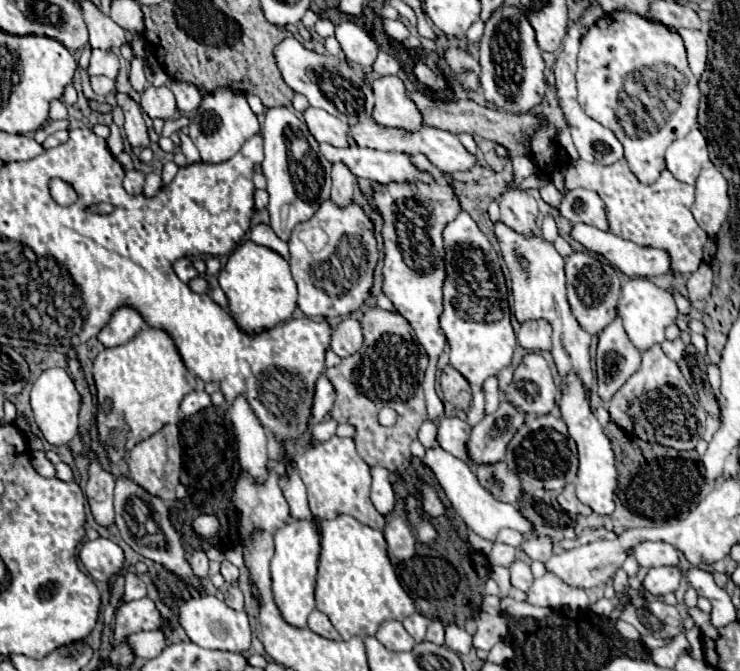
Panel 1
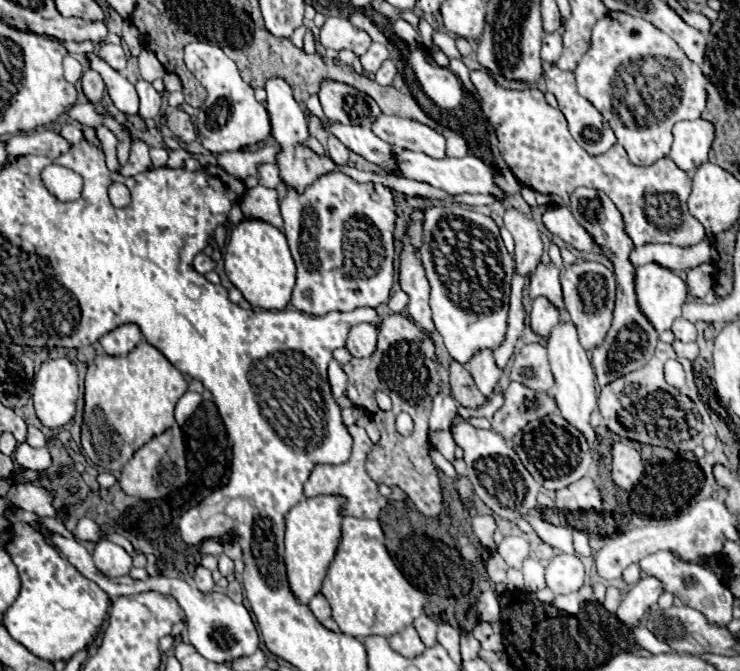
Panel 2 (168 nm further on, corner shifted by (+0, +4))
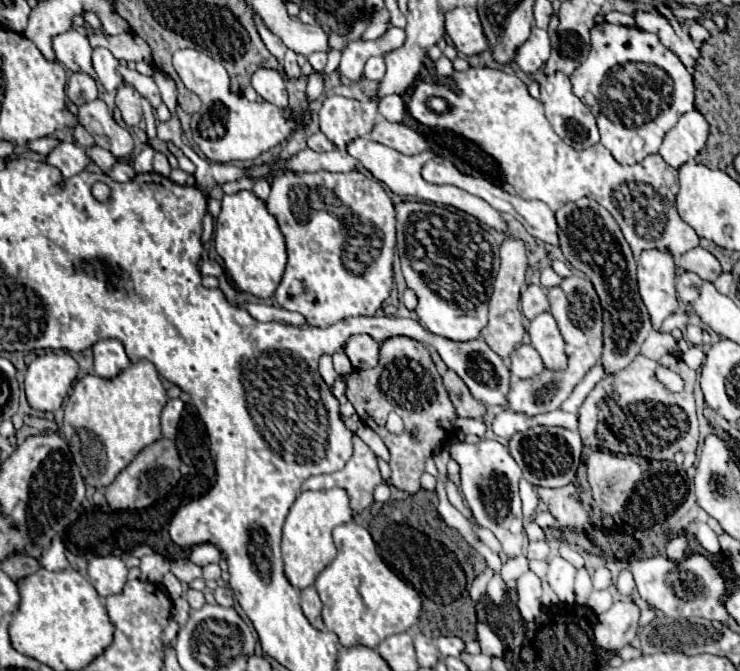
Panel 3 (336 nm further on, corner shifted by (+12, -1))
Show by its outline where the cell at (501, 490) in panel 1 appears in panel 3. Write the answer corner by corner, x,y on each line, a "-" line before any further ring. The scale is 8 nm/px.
480,440
480,444
452,444
450,446
452,460
460,466
460,490
468,508
472,510
476,522
494,532
500,540
506,556
520,556
524,546
524,528
522,528
522,502
518,496
520,468
514,458
508,454
506,446
498,440

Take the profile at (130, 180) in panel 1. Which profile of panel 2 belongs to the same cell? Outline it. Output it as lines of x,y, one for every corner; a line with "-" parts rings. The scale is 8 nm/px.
132,133
128,135
128,141
130,141
130,161
128,165
120,167
120,173
124,177
132,177
132,175
138,175
142,171
148,171
152,167
152,161
150,161
150,153
148,153
148,145
134,137

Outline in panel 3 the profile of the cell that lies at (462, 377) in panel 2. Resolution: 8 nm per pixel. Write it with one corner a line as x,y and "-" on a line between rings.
446,370
444,378
444,388
450,394
450,400
456,408
456,414
462,418
484,418
486,408
482,402
476,402
470,394
470,390
466,388
466,384
460,380
460,376
452,370

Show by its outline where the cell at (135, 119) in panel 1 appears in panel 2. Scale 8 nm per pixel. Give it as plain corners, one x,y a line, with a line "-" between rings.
90,51
86,53
86,61
90,65
90,69
98,71
106,83
106,89
114,101
114,105
124,111
126,115
136,115
138,113
138,97
136,97
136,89
134,85
124,79
118,71
114,71
100,55
98,51

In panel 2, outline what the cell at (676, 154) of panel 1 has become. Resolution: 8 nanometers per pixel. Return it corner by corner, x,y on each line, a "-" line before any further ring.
706,119
680,121
674,125
672,133
674,133
674,143
670,151
672,161
688,175
694,175
694,171
704,161
708,161
708,151
714,141
712,123

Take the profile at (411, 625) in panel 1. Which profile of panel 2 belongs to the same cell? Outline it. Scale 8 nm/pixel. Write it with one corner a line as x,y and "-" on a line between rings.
428,615
418,617
414,621
414,627
416,627
416,631
418,631
418,635
426,647
436,645
436,623

